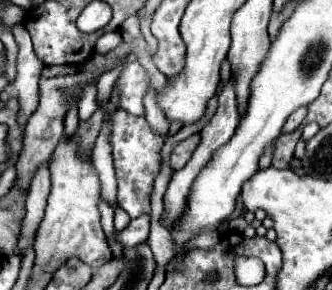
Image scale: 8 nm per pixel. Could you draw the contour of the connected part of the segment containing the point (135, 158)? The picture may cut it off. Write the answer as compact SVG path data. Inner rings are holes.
M117 109L109 117L111 123L111 155L113 155L113 167L119 183L119 207L129 213L131 219L137 219L139 215L147 215L151 211L149 207L149 195L153 191L153 179L159 173L159 151L163 145L163 139L151 131L145 117L125 113L125 109Z

